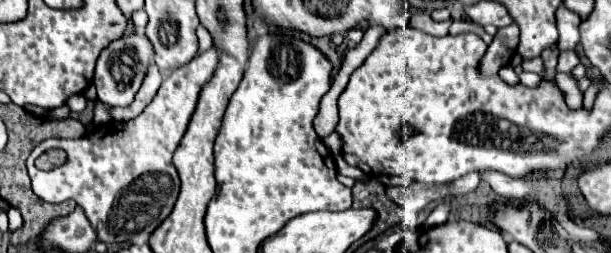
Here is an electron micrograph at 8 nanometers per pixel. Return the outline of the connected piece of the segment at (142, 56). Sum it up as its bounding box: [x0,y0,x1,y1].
[93,32,153,106]

